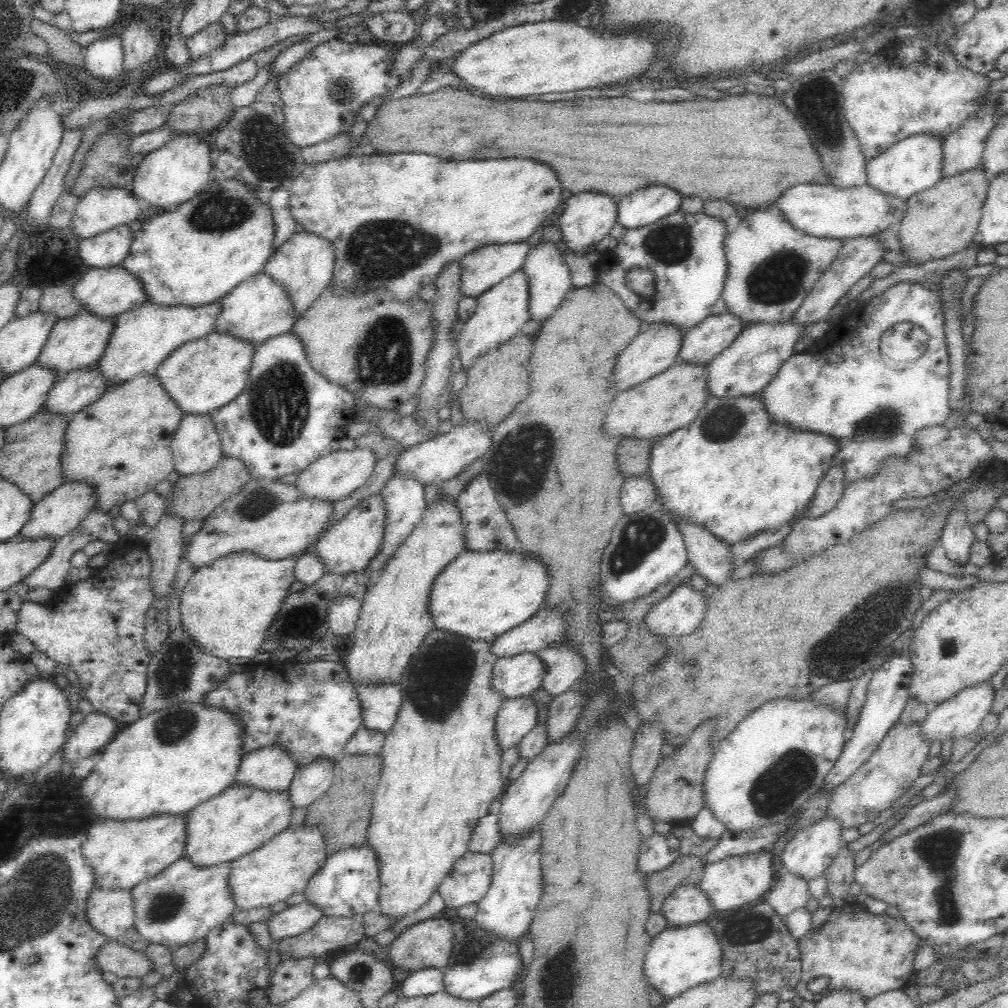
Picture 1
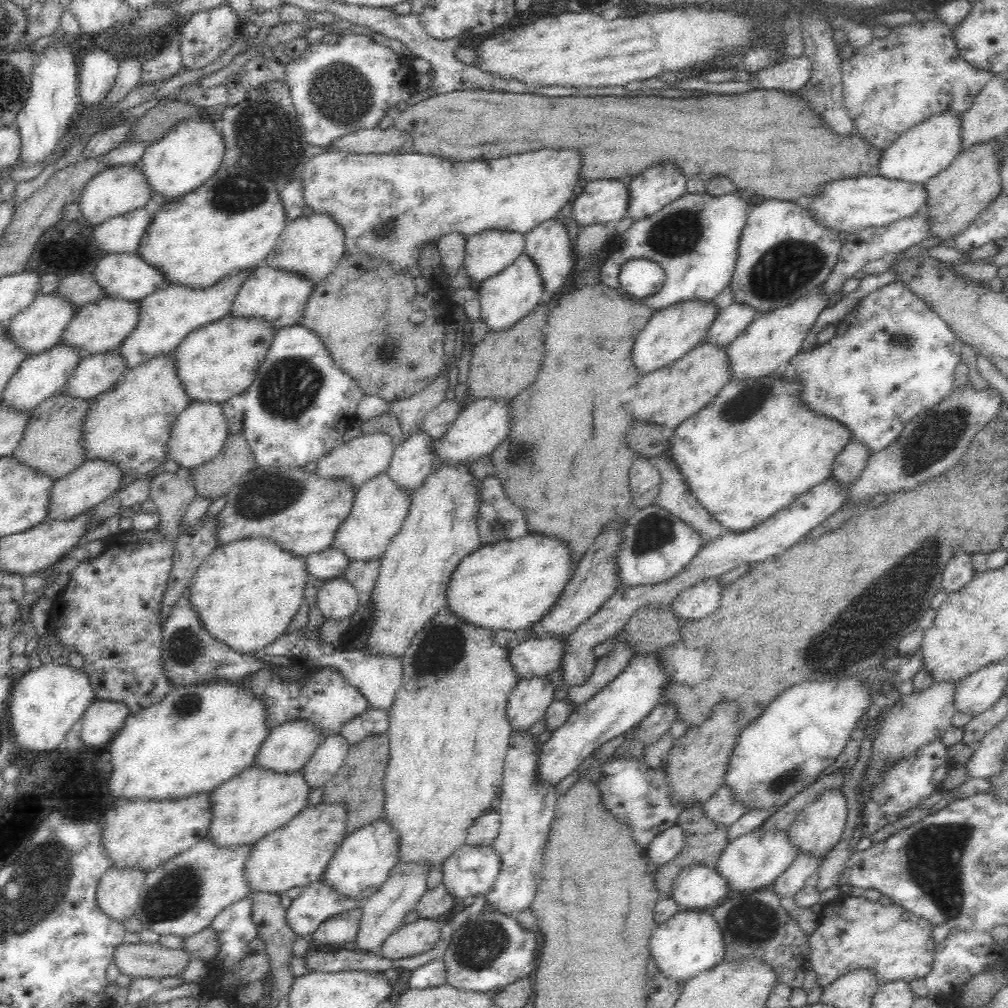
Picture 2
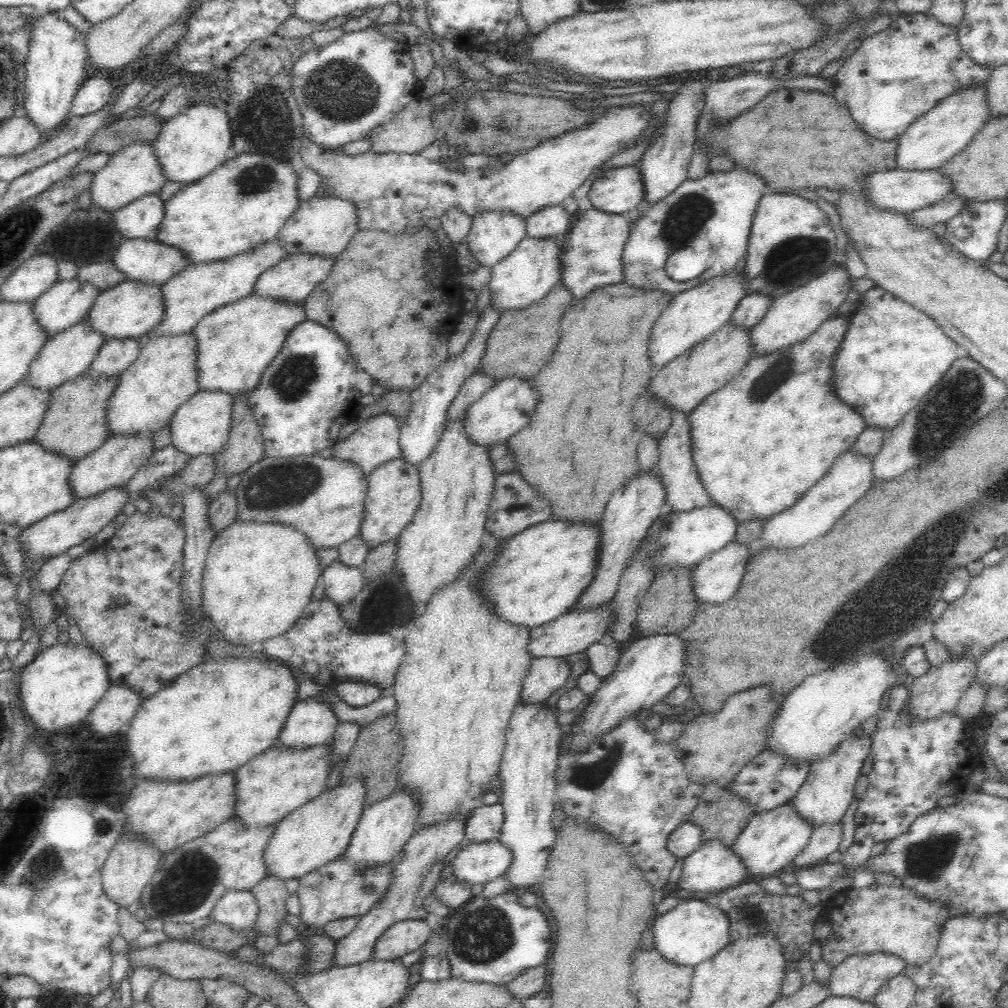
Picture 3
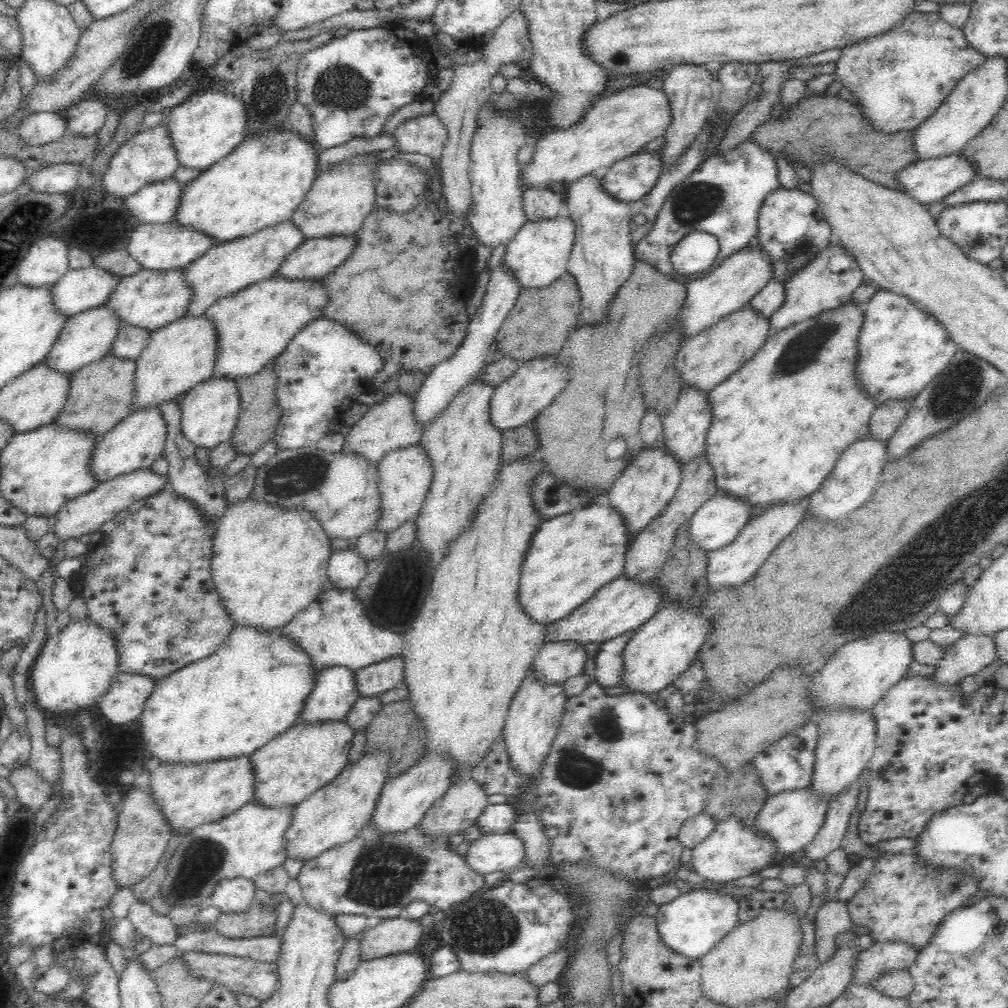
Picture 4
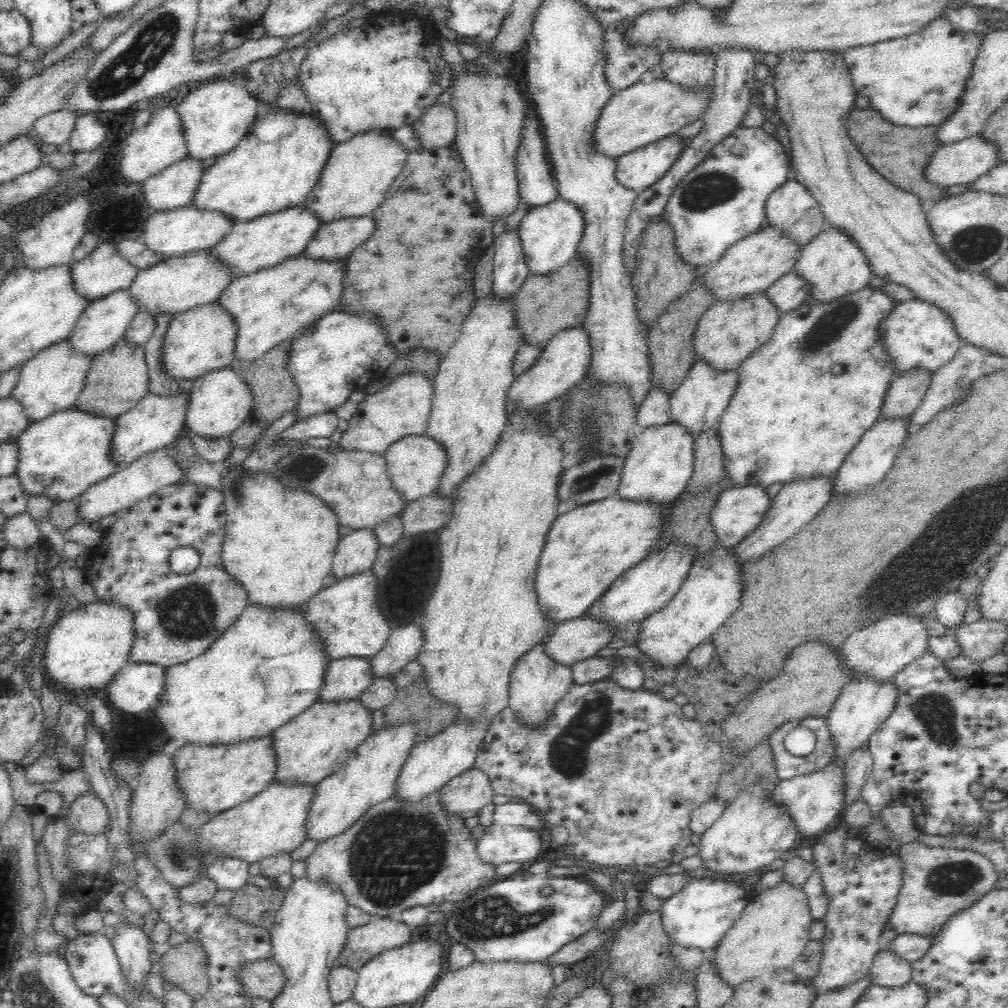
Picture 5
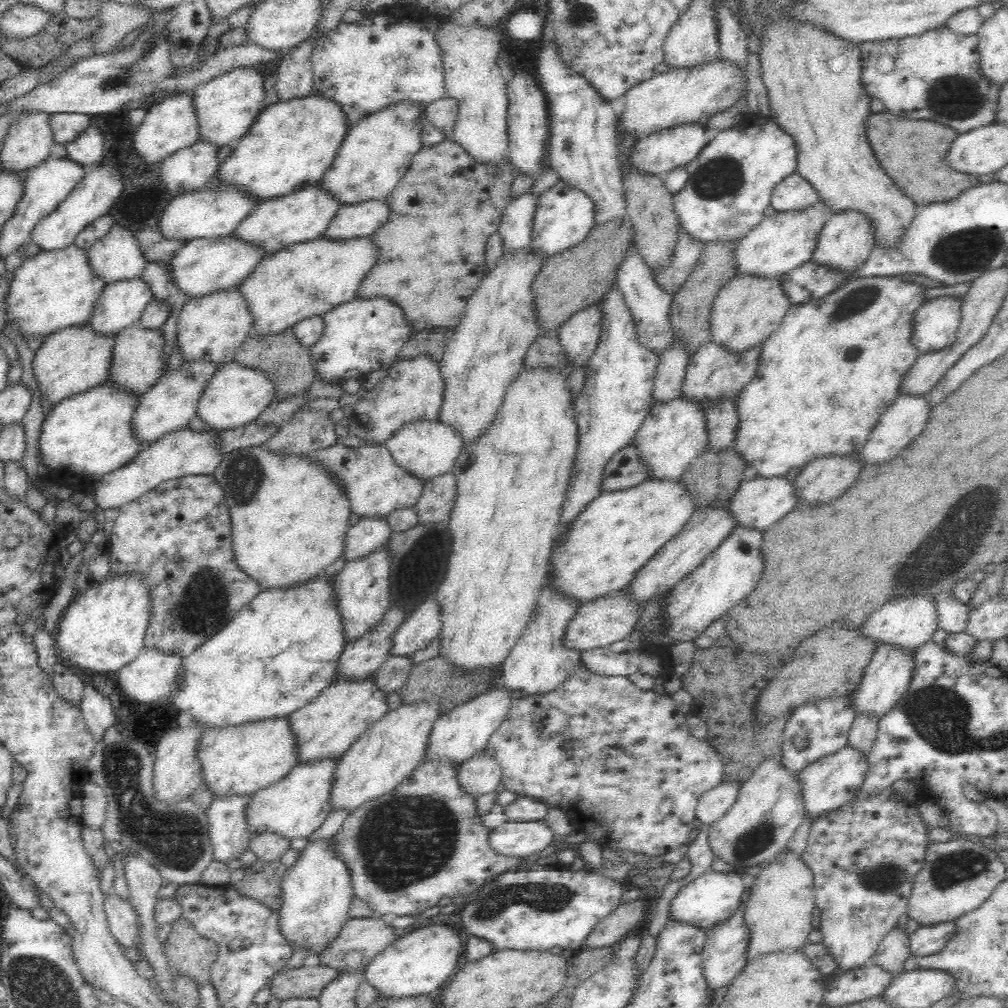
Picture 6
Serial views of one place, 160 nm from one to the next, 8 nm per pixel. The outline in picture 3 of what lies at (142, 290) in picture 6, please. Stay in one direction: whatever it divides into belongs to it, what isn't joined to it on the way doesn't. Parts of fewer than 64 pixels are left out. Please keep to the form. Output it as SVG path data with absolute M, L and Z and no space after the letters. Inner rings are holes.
M80 320L44 343L28 366L22 382L32 384L32 387L40 388L42 391L54 390L57 386L84 374L105 341L100 331L94 331L86 321Z

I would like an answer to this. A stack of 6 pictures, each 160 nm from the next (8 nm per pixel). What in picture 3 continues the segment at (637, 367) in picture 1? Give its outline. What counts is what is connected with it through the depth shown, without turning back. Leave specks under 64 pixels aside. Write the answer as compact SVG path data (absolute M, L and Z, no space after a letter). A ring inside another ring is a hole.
M729 272L726 276L708 279L687 291L675 293L671 303L664 308L662 315L652 324L648 338L647 354L654 370L661 369L665 364L708 338L716 329L728 323L731 313L735 310L743 296L748 295L748 281L743 274Z

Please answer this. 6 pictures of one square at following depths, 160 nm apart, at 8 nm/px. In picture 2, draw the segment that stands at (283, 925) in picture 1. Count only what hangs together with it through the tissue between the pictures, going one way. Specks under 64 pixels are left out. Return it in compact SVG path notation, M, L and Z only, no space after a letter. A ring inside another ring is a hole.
M318 880L308 884L300 896L291 900L291 905L285 910L286 923L298 937L305 937L312 934L324 920L361 905L360 901L340 897L328 884Z

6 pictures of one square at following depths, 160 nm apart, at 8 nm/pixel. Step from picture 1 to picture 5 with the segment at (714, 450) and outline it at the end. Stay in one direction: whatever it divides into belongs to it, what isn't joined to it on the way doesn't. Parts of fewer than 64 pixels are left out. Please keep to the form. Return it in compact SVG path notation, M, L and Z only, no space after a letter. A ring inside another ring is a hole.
M861 288L853 293L845 294L827 303L820 301L808 301L802 303L798 308L792 309L779 316L778 324L775 326L772 336L767 343L760 345L748 358L745 358L735 369L738 375L738 386L723 416L720 416L717 427L720 437L720 449L722 449L722 463L724 463L724 479L728 480L728 486L739 487L740 485L762 485L767 488L775 482L783 485L791 483L796 479L805 479L812 476L833 476L840 468L844 458L848 456L851 449L858 444L860 437L881 417L881 407L884 396L894 378L894 367L888 359L888 352L884 349L880 339L879 323L892 312L896 302L880 291L879 288Z

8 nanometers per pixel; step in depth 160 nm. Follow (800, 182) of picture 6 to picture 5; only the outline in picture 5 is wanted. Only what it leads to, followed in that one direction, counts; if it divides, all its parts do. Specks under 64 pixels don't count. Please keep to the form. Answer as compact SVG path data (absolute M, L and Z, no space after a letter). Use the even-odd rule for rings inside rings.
M796 179L784 181L782 186L772 192L765 204L765 213L768 223L786 233L786 236L790 237L800 250L812 240L812 237L827 227L818 202L808 193L808 189Z

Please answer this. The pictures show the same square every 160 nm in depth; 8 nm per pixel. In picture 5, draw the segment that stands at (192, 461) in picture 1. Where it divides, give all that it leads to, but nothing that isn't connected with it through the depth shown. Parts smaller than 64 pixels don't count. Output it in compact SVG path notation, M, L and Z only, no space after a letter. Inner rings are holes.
M230 367L218 369L192 380L188 394L185 427L189 434L206 438L228 437L252 412L252 391Z

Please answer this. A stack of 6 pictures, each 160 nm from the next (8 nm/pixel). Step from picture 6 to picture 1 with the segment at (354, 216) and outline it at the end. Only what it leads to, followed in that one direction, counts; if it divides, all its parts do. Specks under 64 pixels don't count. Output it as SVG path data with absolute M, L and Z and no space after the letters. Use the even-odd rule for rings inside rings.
M260 272L254 278L244 280L221 298L220 314L212 326L212 331L240 337L248 343L258 345L269 338L290 333L295 322L294 307L286 291Z

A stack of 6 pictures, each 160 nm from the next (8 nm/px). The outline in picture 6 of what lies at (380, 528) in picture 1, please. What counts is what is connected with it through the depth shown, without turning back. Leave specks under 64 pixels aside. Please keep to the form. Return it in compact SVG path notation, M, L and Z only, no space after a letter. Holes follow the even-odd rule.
M436 418L434 420L408 421L400 428L397 428L384 441L384 444L390 449L392 457L402 467L412 471L418 477L430 480L451 470L458 453L463 447L464 441L462 441L460 431L454 425Z

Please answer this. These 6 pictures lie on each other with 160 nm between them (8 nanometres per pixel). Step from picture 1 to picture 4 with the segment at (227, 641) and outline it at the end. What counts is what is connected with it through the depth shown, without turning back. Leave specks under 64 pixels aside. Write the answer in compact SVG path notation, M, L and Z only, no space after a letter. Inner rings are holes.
M249 496L227 507L212 536L210 570L212 583L220 600L223 600L233 629L255 628L270 631L282 629L289 624L321 592L322 584L327 580L330 555L330 538L324 533L316 516L304 507L282 508L250 499Z

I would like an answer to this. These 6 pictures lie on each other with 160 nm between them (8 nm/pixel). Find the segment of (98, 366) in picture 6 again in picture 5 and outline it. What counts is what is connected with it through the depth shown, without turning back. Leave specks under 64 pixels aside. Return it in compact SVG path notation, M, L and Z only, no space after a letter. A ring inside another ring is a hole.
M68 340L58 341L37 352L21 366L19 380L8 397L22 405L29 424L40 422L62 409L71 409L84 388L84 380L92 360L92 356L74 351L68 345Z

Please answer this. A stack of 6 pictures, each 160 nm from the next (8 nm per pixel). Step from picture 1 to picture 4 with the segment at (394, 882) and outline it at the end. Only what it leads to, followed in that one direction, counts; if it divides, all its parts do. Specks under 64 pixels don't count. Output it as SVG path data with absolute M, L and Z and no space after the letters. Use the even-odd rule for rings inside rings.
M532 458L512 460L511 463L508 463L508 466L502 466L500 476L494 482L494 490L488 492L484 496L484 500L476 508L475 519L464 528L463 532L460 532L459 537L454 538L447 553L440 561L435 563L430 592L428 592L428 596L423 602L423 608L418 617L413 621L411 627L405 631L406 642L403 643L401 654L404 663L403 682L406 684L408 690L407 698L410 699L412 709L414 709L416 717L420 719L422 728L424 728L423 745L425 746L425 756L439 754L439 756L448 757L454 761L455 768L450 785L470 777L471 770L476 766L481 757L492 752L493 744L496 744L497 738L502 735L503 728L505 727L505 718L508 716L509 704L512 702L518 688L520 688L520 684L526 680L536 654L545 644L547 628L545 628L544 624L531 620L525 613L525 610L521 608L518 600L520 564L523 564L524 554L528 551L528 544L531 544L532 534L536 532L536 528L539 528L540 522L543 522L540 519L540 513L532 507L530 488L532 487L534 476L540 475L540 472L544 468L546 466L542 462L532 460Z

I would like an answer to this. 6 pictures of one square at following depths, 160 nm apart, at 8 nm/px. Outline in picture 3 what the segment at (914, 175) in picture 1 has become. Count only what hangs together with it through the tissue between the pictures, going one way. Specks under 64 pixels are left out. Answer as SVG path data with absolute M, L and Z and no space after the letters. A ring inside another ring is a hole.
M972 84L945 96L940 102L925 112L916 122L912 123L897 140L897 164L900 170L932 170L948 163L974 139L989 119L988 103L986 103L986 86Z

